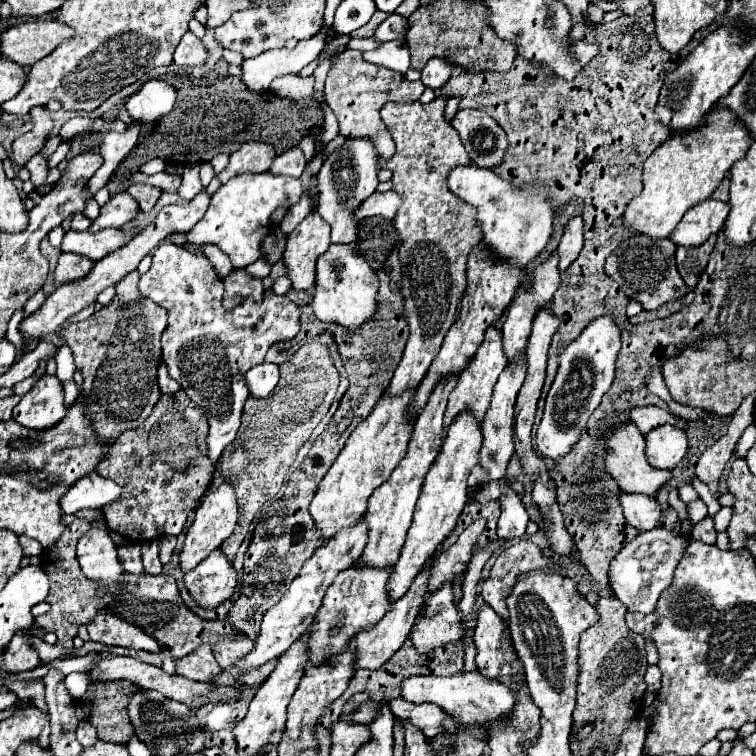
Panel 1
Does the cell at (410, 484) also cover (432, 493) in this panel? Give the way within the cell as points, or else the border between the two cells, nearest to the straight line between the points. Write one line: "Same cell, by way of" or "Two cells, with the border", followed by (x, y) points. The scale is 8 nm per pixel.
Two cells, with the border (395, 564), (400, 558), (408, 529), (411, 527), (426, 475), (441, 451), (444, 435)

